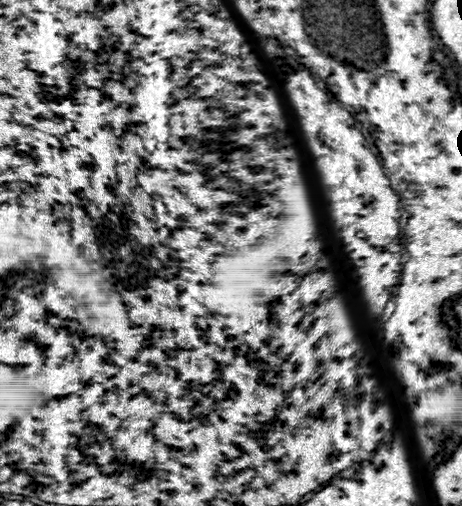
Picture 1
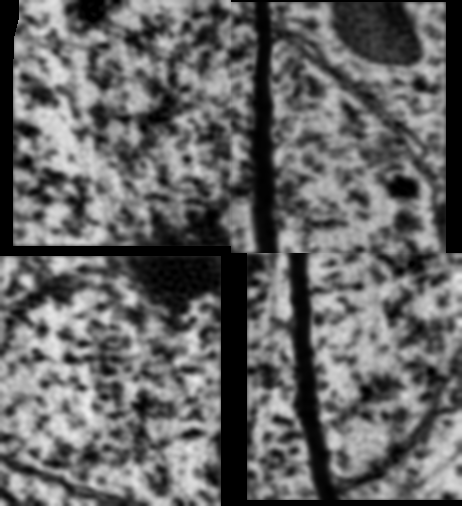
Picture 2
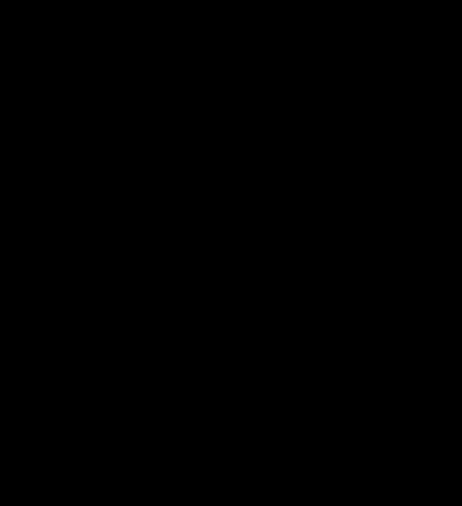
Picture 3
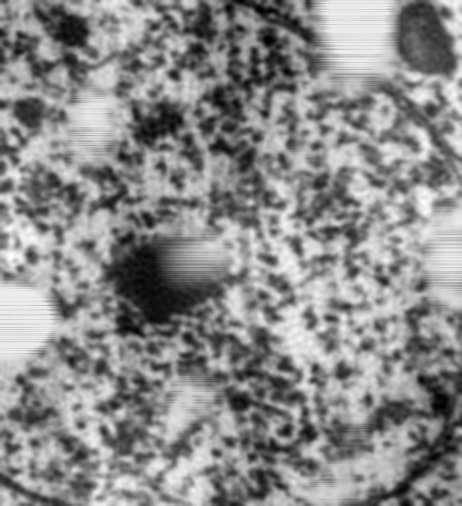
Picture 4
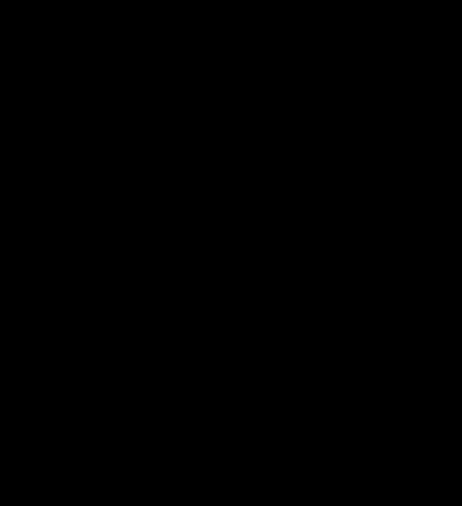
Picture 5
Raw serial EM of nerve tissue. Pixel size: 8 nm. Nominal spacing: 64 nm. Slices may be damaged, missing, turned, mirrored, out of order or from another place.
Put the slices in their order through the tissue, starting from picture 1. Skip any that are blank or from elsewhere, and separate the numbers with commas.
1, 2, 4

